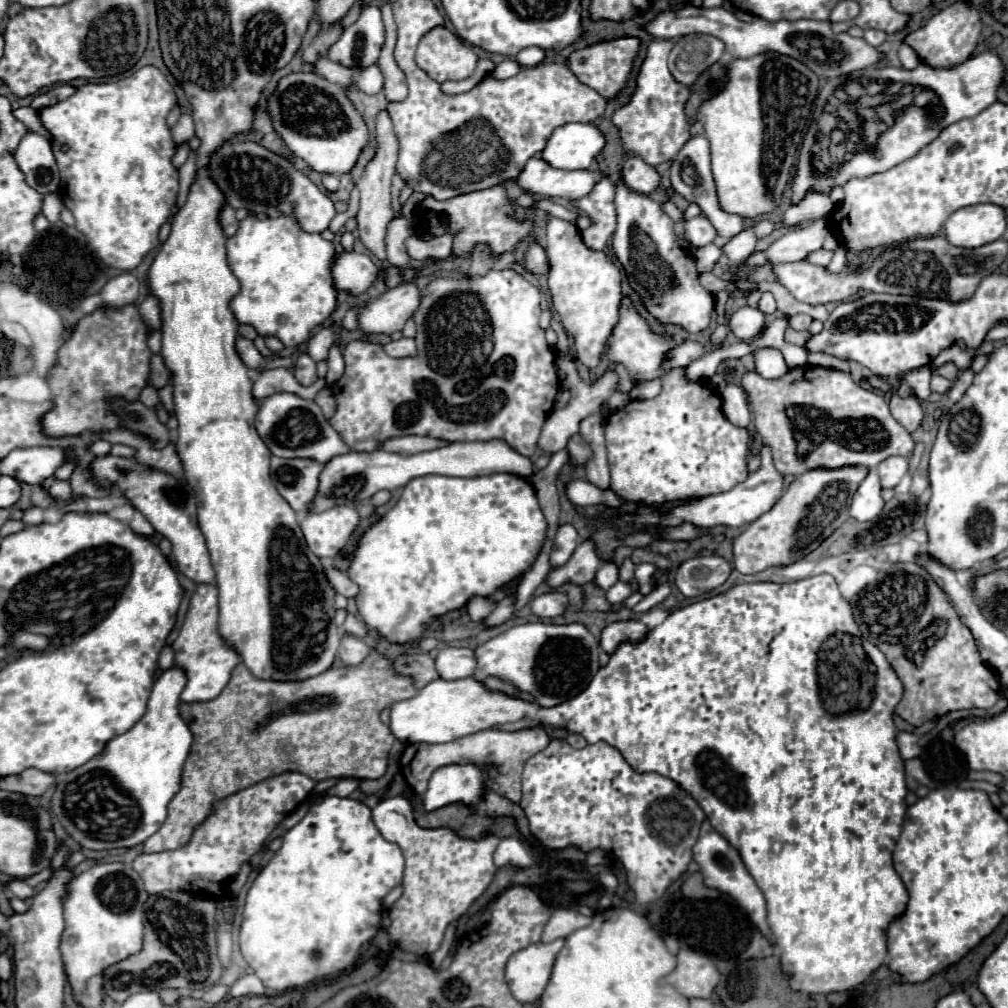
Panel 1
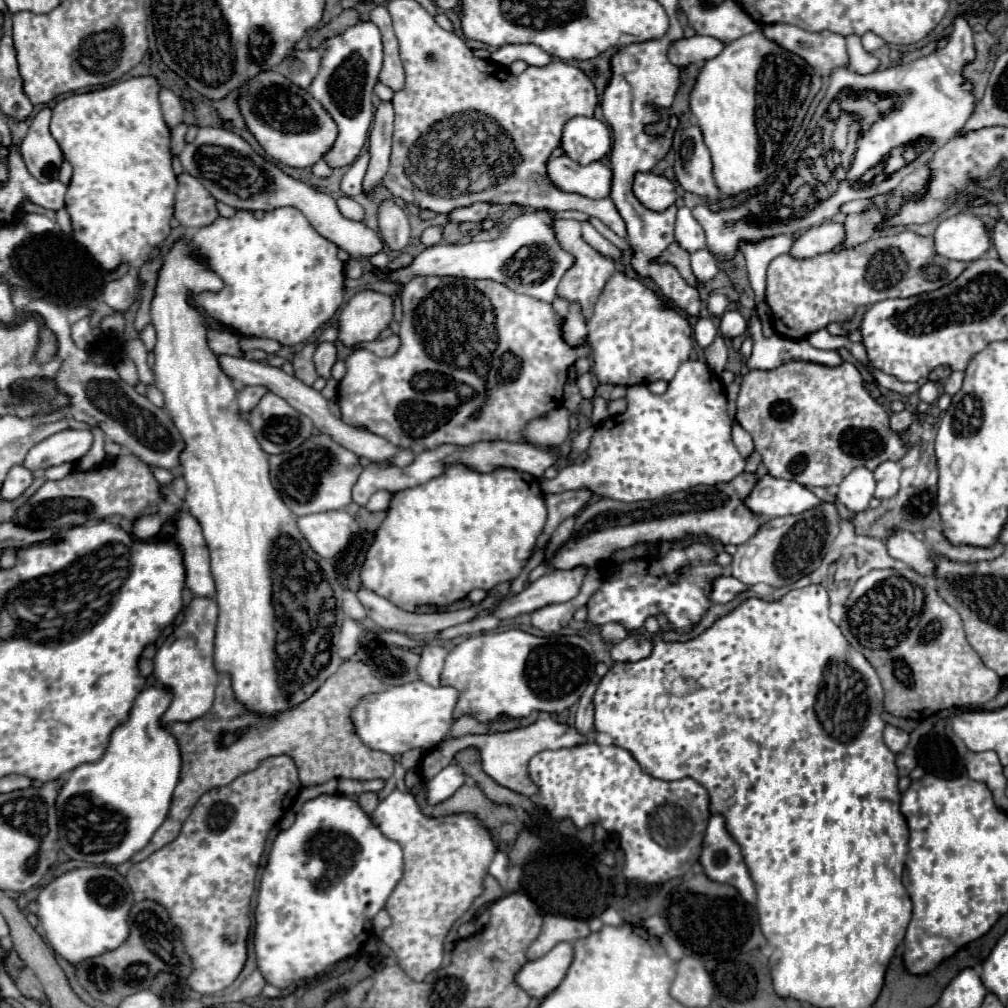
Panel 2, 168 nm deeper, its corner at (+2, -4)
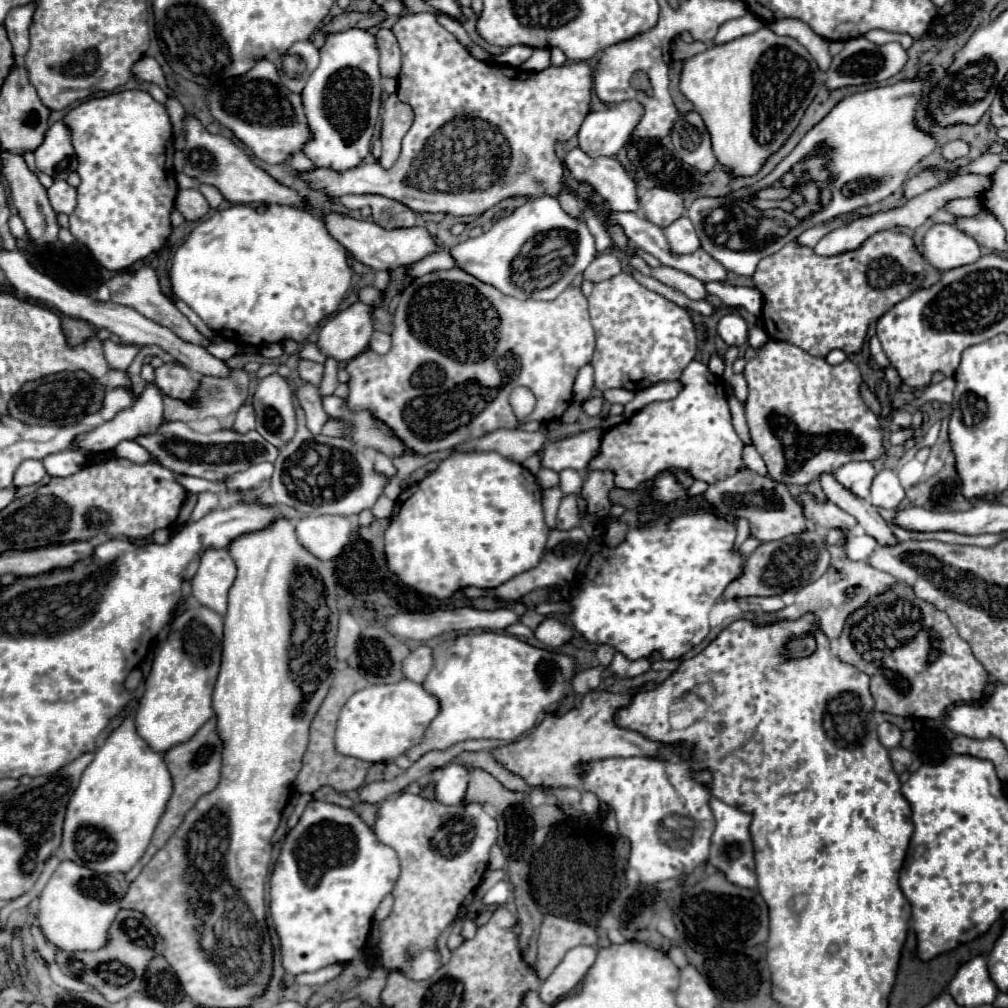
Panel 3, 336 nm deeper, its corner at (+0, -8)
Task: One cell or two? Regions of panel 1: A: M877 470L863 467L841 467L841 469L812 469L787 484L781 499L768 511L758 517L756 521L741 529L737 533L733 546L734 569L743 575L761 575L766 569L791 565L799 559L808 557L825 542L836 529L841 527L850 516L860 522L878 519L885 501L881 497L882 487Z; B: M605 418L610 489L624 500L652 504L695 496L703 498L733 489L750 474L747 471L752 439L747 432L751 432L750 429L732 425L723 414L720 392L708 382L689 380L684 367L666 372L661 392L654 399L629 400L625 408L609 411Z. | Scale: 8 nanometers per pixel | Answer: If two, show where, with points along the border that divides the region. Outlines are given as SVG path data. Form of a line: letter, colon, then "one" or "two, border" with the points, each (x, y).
A: two, border (869, 469), (852, 495), (848, 507), (850, 515)
B: one

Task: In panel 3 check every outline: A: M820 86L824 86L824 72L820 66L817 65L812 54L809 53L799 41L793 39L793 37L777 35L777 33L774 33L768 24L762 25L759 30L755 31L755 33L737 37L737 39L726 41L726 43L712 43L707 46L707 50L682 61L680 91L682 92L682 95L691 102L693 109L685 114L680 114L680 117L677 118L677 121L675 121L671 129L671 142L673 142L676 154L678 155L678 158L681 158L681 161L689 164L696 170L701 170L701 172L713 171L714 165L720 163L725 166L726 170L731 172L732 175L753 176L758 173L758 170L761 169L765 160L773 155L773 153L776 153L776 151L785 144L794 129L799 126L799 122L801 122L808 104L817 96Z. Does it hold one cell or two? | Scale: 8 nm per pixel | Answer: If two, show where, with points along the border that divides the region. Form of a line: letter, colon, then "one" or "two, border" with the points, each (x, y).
A: two, border (693, 109), (699, 113), (709, 133), (712, 150), (719, 162)

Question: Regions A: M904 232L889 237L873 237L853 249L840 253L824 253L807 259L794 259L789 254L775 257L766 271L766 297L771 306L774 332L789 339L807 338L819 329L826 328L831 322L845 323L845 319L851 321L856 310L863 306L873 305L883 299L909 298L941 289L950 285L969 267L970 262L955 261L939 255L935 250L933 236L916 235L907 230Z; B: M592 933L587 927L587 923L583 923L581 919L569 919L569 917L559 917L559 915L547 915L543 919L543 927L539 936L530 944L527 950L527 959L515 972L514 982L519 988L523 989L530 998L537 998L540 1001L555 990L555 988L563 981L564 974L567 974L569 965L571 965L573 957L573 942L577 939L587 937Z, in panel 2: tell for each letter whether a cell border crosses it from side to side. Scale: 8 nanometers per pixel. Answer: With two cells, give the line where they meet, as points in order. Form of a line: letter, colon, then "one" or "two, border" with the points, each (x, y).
A: one
B: two, border (571, 944), (568, 941), (558, 942), (545, 953), (528, 960)

